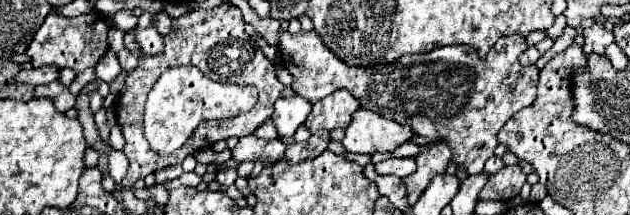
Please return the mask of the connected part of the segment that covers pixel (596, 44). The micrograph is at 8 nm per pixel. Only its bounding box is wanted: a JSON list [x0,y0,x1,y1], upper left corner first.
[583,24,613,54]

